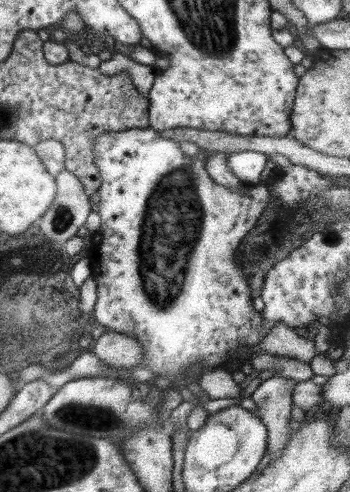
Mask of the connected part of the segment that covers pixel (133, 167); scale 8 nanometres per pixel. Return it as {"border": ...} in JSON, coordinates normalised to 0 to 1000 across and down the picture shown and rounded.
{"border":[[[429,256],[417,260],[371,260],[360,266],[303,266],[269,283],[269,329],[286,346],[289,376],[280,388],[286,417],[280,435],[289,443],[289,459],[260,482],[263,512],[274,516],[263,533],[263,561],[274,571],[280,608],[269,626],[274,652],[320,675],[331,673],[349,681],[366,681],[400,697],[409,715],[406,746],[423,746],[443,764],[497,766],[503,774],[529,770],[526,758],[554,746],[560,738],[577,744],[577,752],[631,746],[663,722],[663,713],[680,709],[703,697],[714,701],[740,699],[754,685],[740,681],[740,669],[749,667],[751,638],[740,636],[720,622],[714,606],[714,583],[709,573],[674,537],[677,502],[686,490],[703,482],[714,465],[726,461],[737,441],[749,437],[760,413],[771,409],[777,390],[763,378],[700,378],[694,388],[663,388],[617,372],[586,346],[586,329],[577,315],[537,317],[529,315],[511,291],[494,283],[474,283],[454,264]]]}

